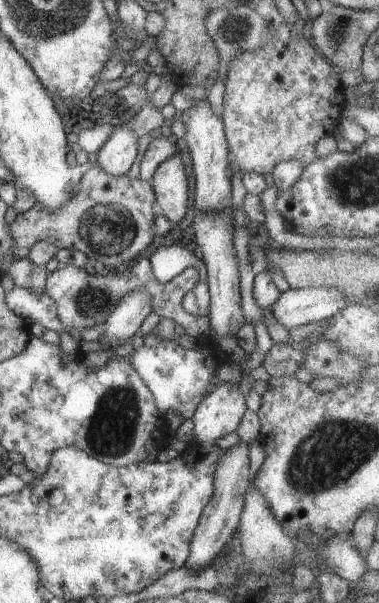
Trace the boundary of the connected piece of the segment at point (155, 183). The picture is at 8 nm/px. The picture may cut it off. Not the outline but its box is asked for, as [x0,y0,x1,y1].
[151,154,188,225]

